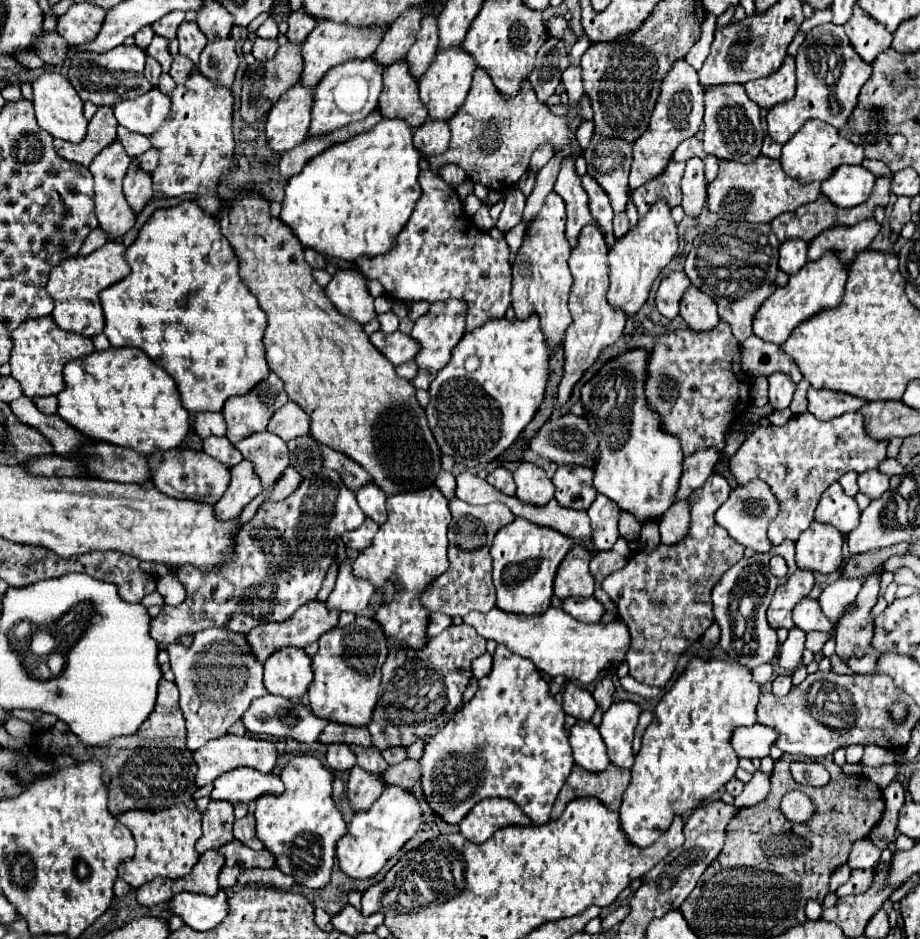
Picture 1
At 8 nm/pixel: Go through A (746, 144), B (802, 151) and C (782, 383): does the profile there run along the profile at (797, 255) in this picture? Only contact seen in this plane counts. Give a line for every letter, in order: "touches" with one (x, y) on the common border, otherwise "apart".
A: apart
B: apart
C: apart

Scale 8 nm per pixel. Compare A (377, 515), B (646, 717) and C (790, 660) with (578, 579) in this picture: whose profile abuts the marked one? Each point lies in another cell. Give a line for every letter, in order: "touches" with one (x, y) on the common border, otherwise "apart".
A: apart
B: apart
C: apart

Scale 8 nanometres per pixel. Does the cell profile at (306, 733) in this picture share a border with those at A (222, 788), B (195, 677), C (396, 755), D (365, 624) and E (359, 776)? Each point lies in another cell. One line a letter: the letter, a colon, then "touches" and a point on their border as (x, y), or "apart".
A: apart
B: touches (249, 704)
C: apart
D: touches (316, 715)
E: apart

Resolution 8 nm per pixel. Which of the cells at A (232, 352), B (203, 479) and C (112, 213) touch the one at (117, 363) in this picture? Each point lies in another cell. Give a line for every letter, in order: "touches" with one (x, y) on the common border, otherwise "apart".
A: touches (162, 369)
B: touches (163, 451)
C: apart

